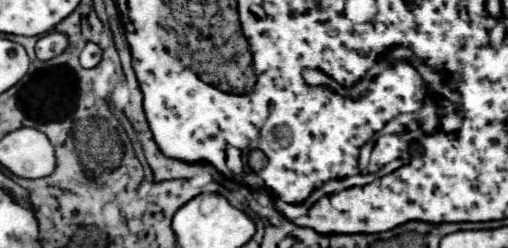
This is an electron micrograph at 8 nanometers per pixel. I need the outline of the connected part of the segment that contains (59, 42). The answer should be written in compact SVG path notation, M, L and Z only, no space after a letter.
M51 31L51 33L43 35L35 45L37 57L41 61L49 61L49 59L61 55L65 49L67 49L67 35L65 33L57 33L57 31Z

